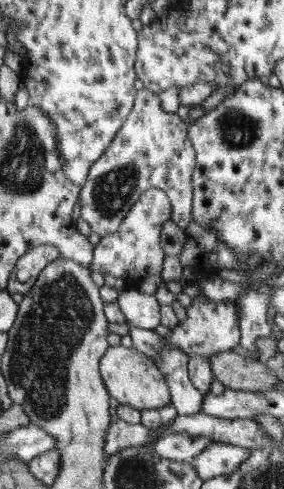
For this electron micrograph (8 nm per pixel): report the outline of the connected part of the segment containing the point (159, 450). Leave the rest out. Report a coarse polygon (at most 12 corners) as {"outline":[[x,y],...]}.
{"outline":[[171,433],[151,449],[163,459],[191,461],[214,441]]}

